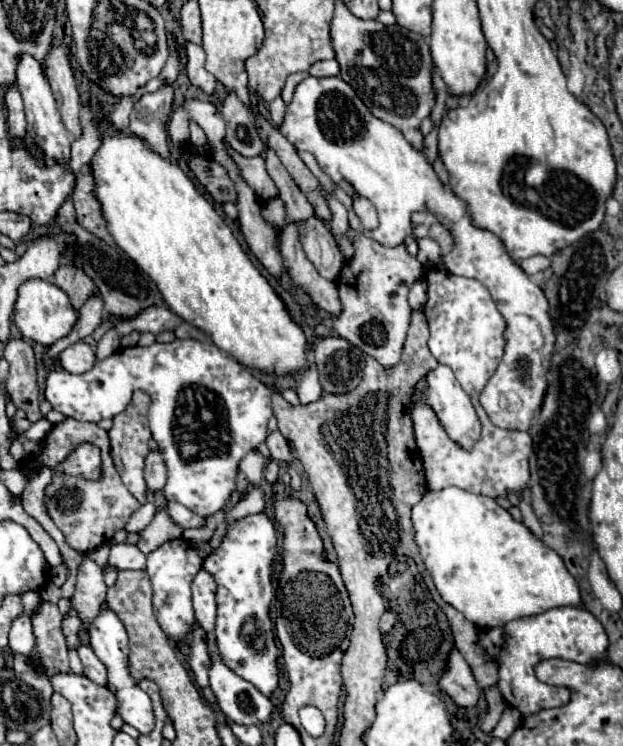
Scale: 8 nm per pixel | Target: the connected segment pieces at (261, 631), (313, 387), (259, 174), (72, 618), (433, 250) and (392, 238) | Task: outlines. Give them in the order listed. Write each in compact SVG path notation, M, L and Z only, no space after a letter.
M255 513L241 521L235 521L229 527L229 533L225 535L217 553L213 557L207 557L203 565L203 569L209 571L217 579L215 639L217 639L217 649L221 653L221 659L233 673L253 683L267 697L271 697L275 689L279 687L279 667L277 667L279 649L275 645L273 625L269 619L269 605L275 597L275 591L271 585L271 569L273 569L275 555L277 555L277 533L275 533L273 521L265 513Z
M309 363L309 367L297 379L299 403L307 405L307 403L313 403L313 401L319 401L321 393L323 393L323 389L321 389L319 379L317 379L317 367L313 363Z
M229 149L229 155L233 157L233 161L241 167L243 179L247 181L247 185L255 191L259 203L278 196L278 189L273 183L273 179L269 177L267 169L265 169L265 159L257 157L257 159L245 159L243 155L237 155L237 151Z
M71 615L67 619L63 619L63 633L65 633L65 639L67 639L67 645L71 647L77 647L77 627L81 627L81 623L77 623L77 615Z
M425 237L425 239L419 239L417 243L419 243L419 255L417 255L417 259L419 259L421 264L436 266L441 261L443 255L441 247L433 239Z
M309 75L303 79L287 105L285 123L279 127L279 131L295 145L297 151L313 153L323 173L329 175L335 185L347 179L361 197L367 197L377 207L379 227L365 231L353 211L351 197L341 187L335 187L333 195L349 211L351 229L385 247L397 247L407 235L411 235L411 213L431 211L433 217L453 235L455 243L453 249L443 255L443 267L449 273L473 277L483 283L489 289L499 313L507 321L503 333L505 355L495 375L487 383L487 391L501 391L499 427L527 431L529 421L541 407L547 391L547 371L555 347L555 331L549 317L549 303L541 287L533 285L525 271L509 257L503 241L487 229L473 227L467 203L457 197L453 189L445 187L423 153L413 149L393 125L377 119L357 97L353 87L341 77L319 79Z

